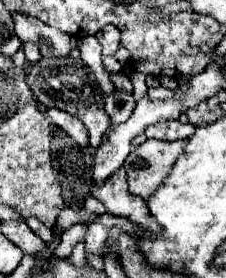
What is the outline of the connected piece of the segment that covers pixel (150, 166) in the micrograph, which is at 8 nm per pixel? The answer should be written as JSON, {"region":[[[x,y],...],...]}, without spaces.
{"region":[[[147,140],[145,144],[131,150],[125,170],[129,174],[129,194],[147,200],[159,182],[167,178],[175,158],[183,152],[185,142],[159,142]]]}

